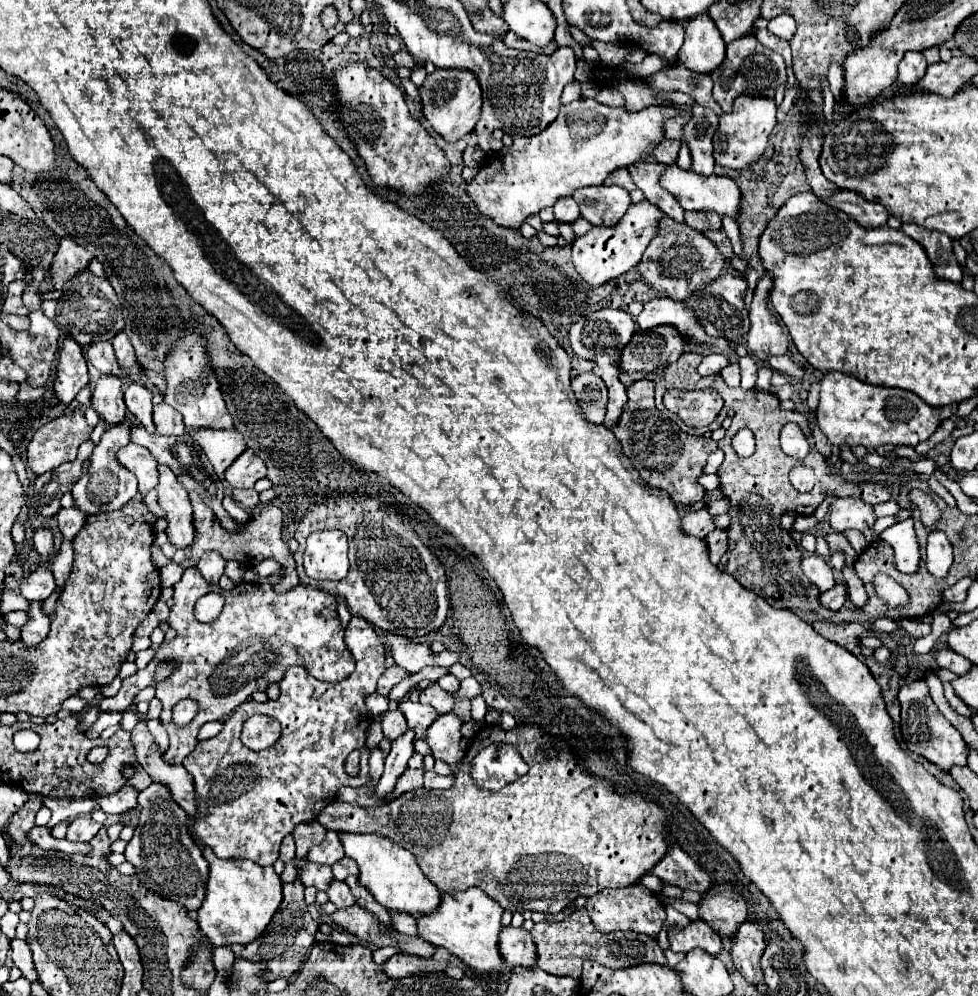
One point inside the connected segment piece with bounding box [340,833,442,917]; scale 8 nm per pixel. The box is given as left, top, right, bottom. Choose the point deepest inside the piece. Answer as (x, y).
(388, 871)

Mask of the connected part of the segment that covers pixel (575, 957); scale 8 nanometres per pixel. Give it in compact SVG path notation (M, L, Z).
M568 917L560 923L536 923L532 927L532 937L538 949L538 967L552 975L566 975L572 979L580 979L582 961L594 959L612 969L624 969L640 963L660 963L666 965L666 957L654 937L646 937L634 931L616 931L616 933L600 933L590 925L582 925L578 919Z

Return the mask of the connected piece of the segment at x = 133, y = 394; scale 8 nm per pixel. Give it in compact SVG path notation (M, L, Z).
M128 385L126 393L126 407L128 411L150 431L154 433L154 423L152 423L152 391L148 391L142 385Z

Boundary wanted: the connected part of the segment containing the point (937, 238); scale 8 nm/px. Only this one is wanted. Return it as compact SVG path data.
M904 223L900 231L912 237L914 241L922 243L938 277L944 277L948 281L962 281L962 269L954 257L952 239L948 235L938 233L934 229L922 229L920 225L912 225L912 223L910 225Z

